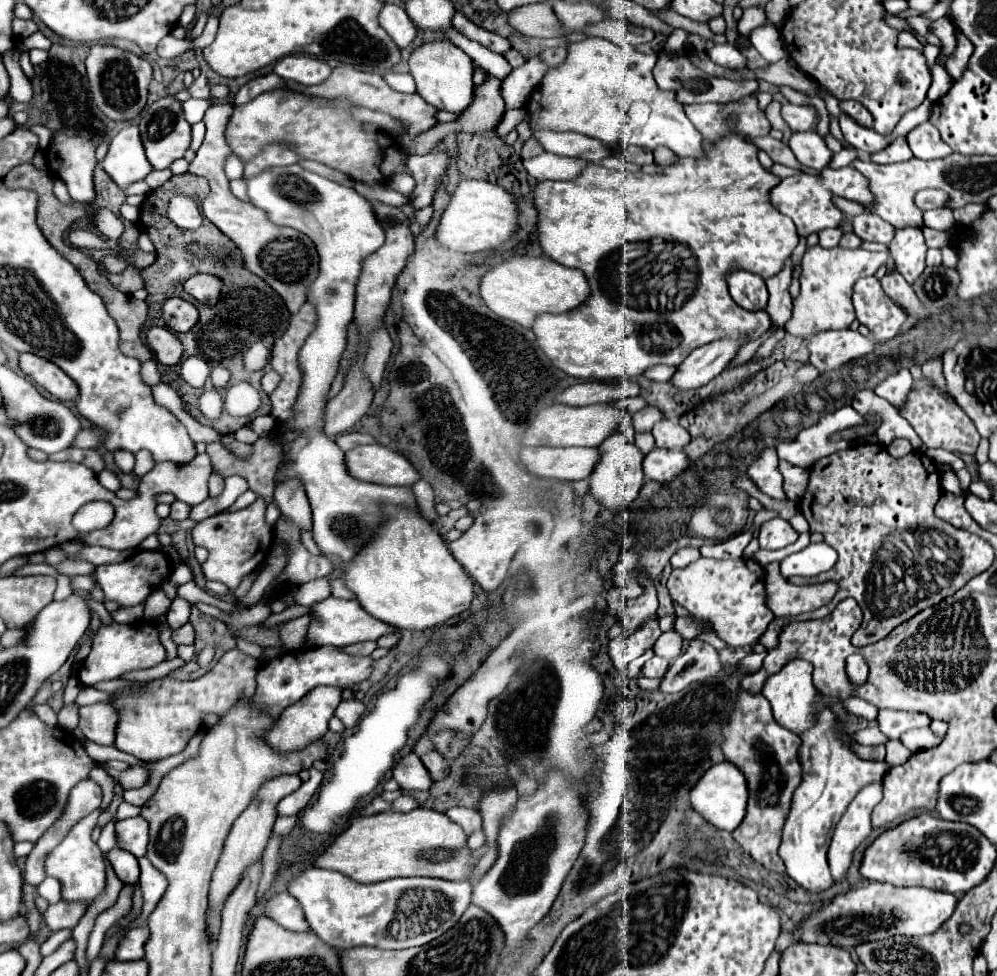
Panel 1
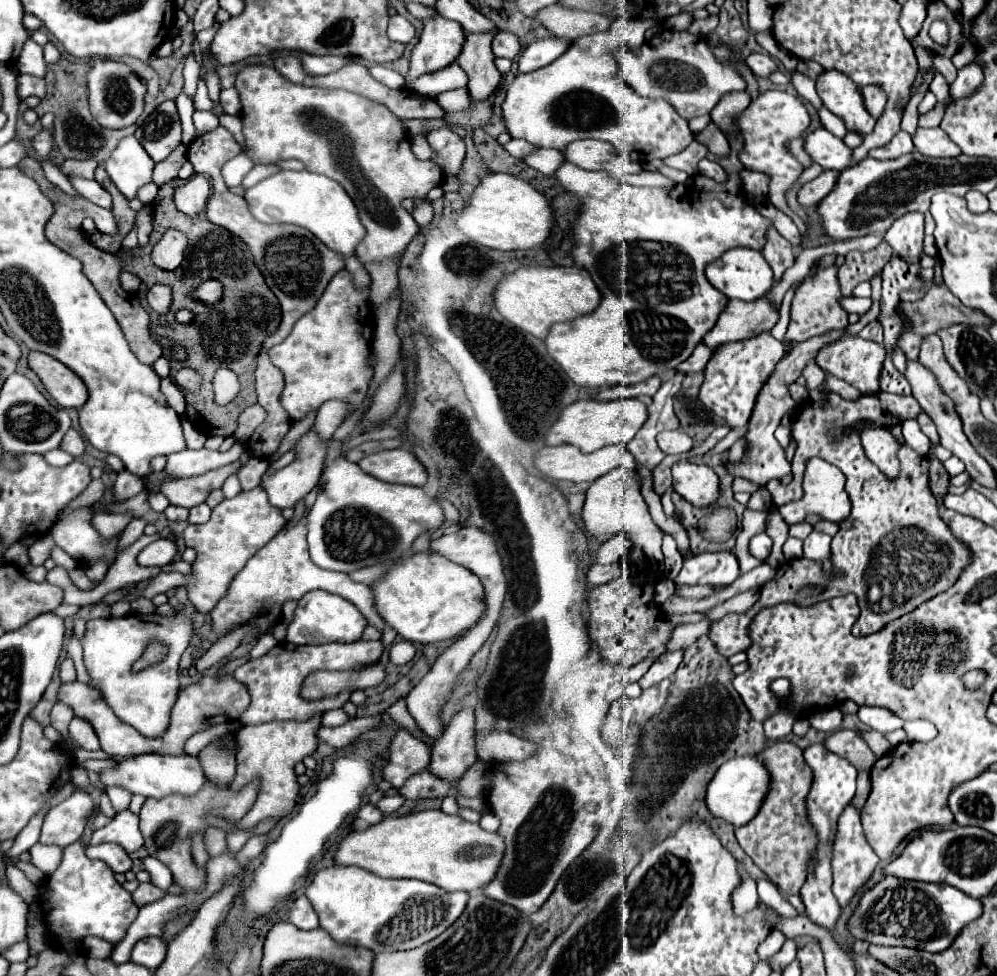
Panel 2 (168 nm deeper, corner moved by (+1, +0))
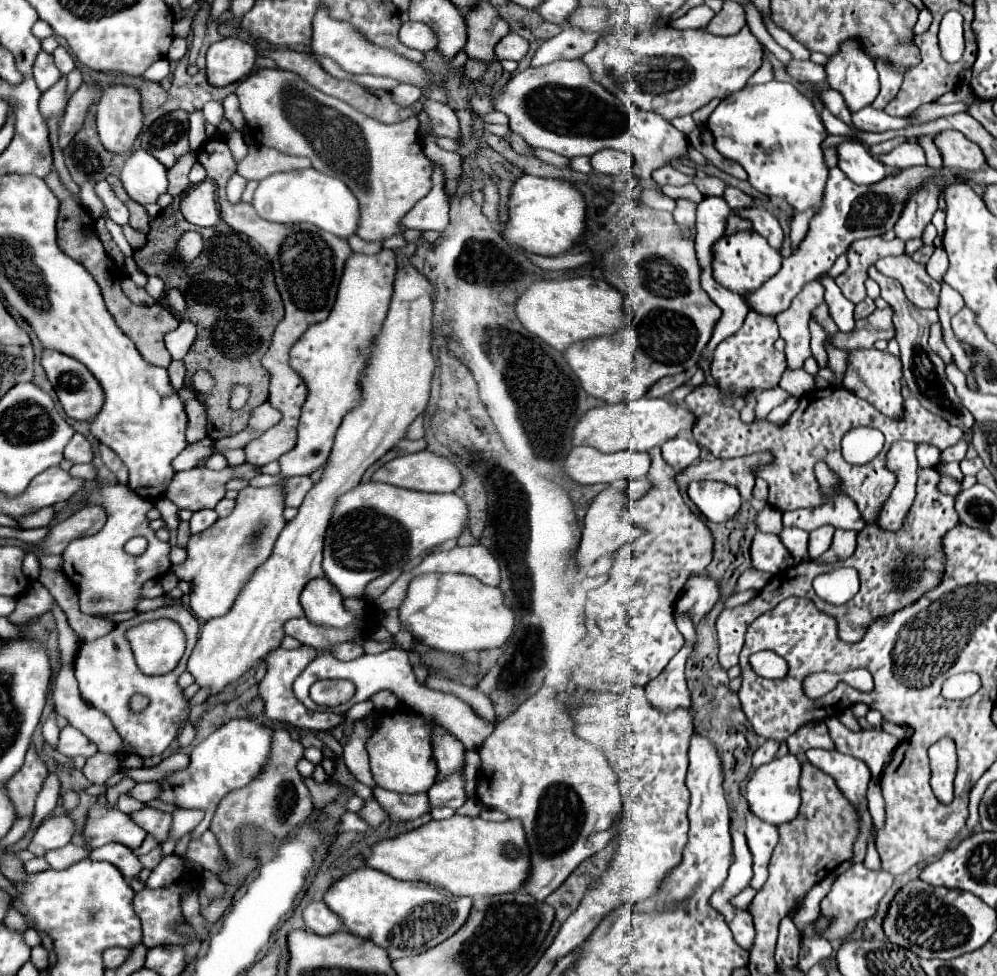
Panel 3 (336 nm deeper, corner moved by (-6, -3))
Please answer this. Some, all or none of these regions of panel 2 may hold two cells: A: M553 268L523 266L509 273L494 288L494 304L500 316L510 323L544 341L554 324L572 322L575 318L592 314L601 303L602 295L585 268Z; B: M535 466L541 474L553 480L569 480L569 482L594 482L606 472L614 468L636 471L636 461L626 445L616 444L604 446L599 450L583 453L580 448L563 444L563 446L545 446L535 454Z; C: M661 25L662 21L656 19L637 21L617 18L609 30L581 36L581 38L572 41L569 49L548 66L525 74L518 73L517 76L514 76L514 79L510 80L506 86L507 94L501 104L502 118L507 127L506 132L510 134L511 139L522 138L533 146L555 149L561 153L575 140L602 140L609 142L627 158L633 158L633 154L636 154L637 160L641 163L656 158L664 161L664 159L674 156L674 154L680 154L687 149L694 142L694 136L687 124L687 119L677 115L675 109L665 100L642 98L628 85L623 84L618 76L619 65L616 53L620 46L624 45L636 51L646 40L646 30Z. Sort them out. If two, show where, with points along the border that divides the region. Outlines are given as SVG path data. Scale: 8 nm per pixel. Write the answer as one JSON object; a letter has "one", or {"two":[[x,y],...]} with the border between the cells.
{"A":"one","B":"one","C":"one"}

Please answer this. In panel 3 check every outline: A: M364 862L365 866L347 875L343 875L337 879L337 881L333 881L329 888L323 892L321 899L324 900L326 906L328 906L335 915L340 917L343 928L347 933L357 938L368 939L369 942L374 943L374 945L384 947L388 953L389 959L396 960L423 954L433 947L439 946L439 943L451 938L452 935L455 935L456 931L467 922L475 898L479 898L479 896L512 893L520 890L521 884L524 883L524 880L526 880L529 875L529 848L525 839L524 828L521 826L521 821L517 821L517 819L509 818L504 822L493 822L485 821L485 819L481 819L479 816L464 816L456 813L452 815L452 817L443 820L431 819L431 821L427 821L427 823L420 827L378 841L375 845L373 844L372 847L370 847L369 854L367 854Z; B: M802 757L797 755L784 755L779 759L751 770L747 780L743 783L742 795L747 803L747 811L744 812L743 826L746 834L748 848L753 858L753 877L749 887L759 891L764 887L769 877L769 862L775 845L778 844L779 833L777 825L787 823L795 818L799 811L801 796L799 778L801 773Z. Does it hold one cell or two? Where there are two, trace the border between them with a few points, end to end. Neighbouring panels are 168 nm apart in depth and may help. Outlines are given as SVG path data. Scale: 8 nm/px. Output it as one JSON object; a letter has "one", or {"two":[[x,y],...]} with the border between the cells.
{"A":{"two":[[365,866],[382,870],[401,880],[428,882],[453,894],[470,896],[473,899]]},"B":{"two":[[747,811],[762,820],[776,826]]}}

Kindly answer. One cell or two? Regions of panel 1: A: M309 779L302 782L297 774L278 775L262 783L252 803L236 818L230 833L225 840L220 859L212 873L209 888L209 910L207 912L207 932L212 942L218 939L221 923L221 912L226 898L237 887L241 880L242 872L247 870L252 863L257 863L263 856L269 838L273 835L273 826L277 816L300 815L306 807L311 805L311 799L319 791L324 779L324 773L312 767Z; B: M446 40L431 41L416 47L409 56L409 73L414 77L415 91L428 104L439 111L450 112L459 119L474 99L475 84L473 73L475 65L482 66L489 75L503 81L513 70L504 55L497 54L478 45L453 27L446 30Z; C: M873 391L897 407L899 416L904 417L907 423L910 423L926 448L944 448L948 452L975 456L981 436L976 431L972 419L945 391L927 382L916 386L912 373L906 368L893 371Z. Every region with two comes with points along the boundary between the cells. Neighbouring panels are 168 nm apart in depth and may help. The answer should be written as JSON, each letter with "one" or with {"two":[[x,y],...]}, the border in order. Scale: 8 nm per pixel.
{"A":{"two":[[302,782],[296,789],[286,794],[278,802],[275,809],[277,815]]},"B":{"two":[[446,40],[448,39],[457,45],[475,64]]},"C":{"two":[[915,386],[905,395],[905,399],[897,407]]}}

